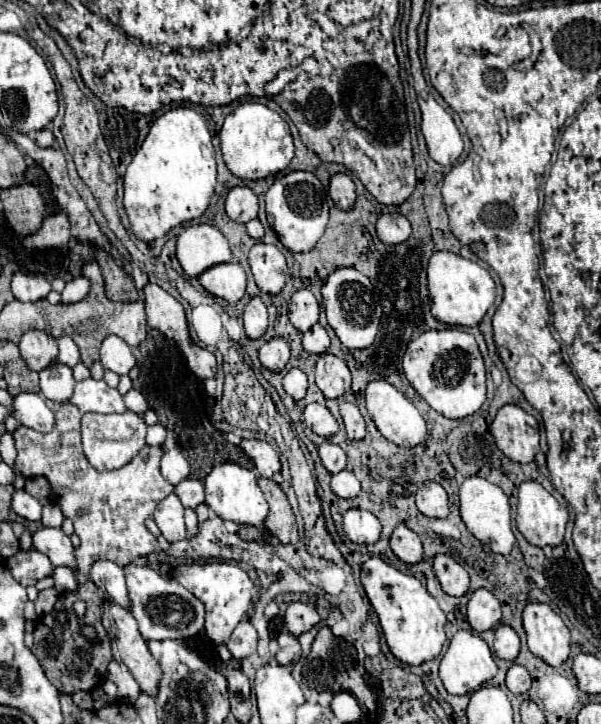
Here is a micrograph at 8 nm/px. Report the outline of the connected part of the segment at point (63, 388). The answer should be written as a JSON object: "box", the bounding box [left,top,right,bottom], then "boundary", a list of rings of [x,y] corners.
{"box":[40,364,74,402],"boundary":[[[52,364],[40,372],[40,394],[52,402],[68,402],[74,390],[72,368],[64,364]]]}

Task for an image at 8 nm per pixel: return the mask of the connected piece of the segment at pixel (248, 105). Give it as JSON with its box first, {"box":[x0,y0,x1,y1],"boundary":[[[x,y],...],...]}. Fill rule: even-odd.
{"box":[220,102,294,180],"boundary":[[[244,102],[226,116],[220,128],[220,148],[230,172],[242,180],[262,180],[270,174],[282,172],[288,168],[294,156],[288,124],[280,118],[278,112],[258,102]]]}

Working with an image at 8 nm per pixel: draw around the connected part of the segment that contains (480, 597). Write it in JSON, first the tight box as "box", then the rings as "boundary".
{"box":[466,588,502,632],"boundary":[[[480,588],[470,596],[466,616],[468,616],[472,630],[476,630],[476,632],[492,630],[500,624],[500,616],[502,616],[500,602],[496,600],[496,596],[492,592],[488,592],[486,588]]]}

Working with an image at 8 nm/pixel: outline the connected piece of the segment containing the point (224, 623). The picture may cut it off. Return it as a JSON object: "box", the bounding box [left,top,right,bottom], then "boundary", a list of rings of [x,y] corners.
{"box":[174,560,254,644],"boundary":[[[220,560],[208,564],[180,564],[174,568],[174,578],[206,606],[206,636],[216,644],[228,642],[232,630],[240,624],[252,604],[254,584],[250,576],[238,564]]]}

